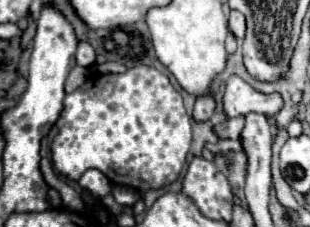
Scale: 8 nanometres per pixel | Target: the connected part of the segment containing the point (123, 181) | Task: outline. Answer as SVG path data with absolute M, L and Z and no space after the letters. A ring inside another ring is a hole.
M138 65L118 75L96 75L90 77L82 87L68 93L64 99L64 111L56 123L58 135L52 141L52 163L54 167L68 179L78 181L80 175L88 169L98 169L114 185L128 185L136 191L148 191L166 187L180 175L186 161L186 153L190 149L190 117L186 115L182 95L172 87L170 79L154 67ZM142 93L156 95L150 105L144 109Z

